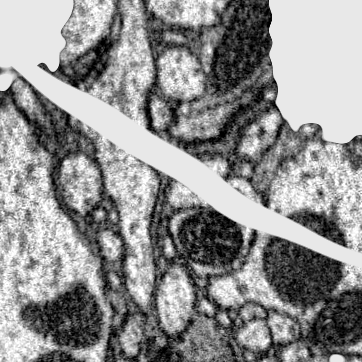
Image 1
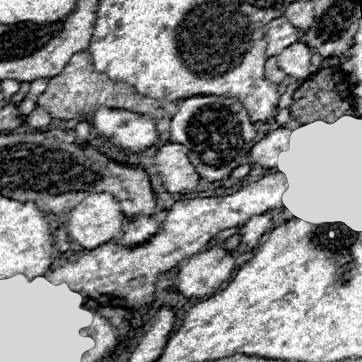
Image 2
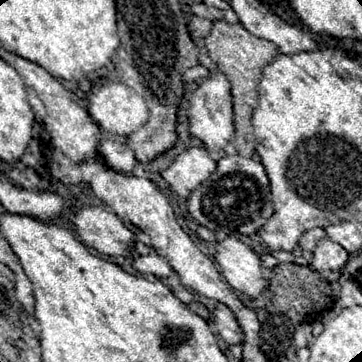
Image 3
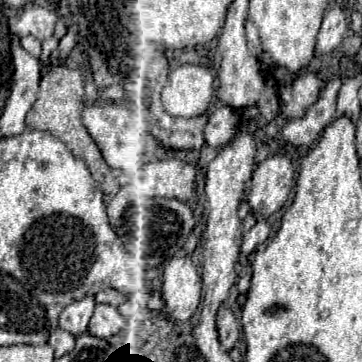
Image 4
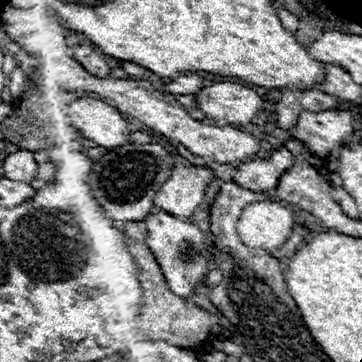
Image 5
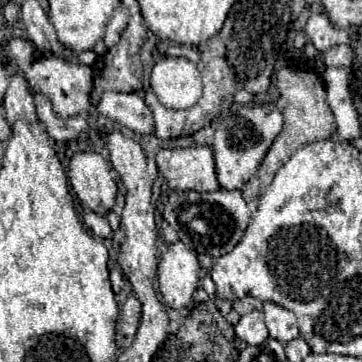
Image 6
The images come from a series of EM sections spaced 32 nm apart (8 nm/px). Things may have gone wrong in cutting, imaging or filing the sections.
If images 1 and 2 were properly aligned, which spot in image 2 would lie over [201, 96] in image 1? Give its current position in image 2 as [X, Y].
[110, 193]

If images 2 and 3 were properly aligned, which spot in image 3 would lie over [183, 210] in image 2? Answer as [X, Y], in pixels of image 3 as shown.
[154, 191]

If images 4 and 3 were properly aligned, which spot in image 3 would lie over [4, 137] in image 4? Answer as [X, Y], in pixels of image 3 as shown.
[301, 47]

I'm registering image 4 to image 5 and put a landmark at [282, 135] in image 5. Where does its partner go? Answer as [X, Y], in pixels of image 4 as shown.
[272, 126]

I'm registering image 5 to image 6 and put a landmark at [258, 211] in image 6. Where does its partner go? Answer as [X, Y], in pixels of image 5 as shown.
[111, 227]

